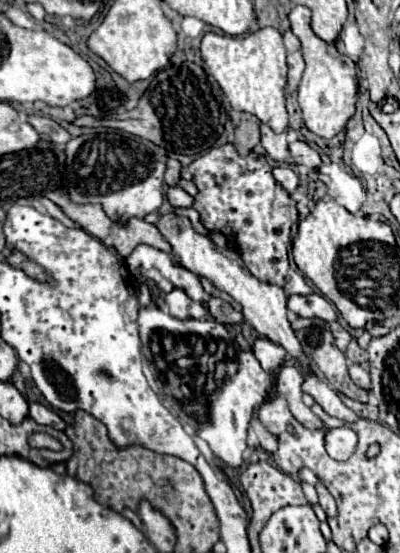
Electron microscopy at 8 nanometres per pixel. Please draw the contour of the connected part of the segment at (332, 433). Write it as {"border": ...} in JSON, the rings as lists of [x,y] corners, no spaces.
{"border":[[[348,427],[342,429],[328,429],[326,431],[326,451],[332,459],[336,461],[346,461],[350,459],[350,455],[356,451],[358,445],[358,437],[354,431],[350,431]]]}

